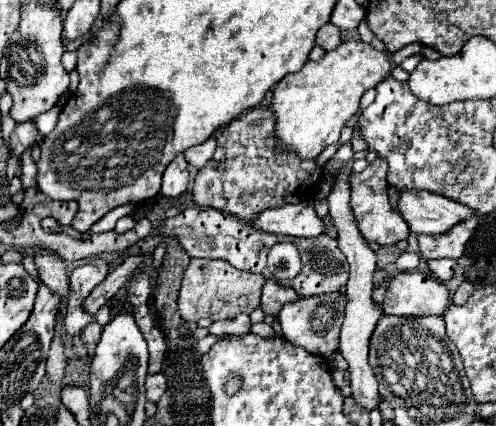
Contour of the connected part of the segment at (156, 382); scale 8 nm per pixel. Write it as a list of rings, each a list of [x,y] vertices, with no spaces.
[[[161,372],[157,374],[147,374],[147,380],[145,380],[145,394],[147,394],[147,400],[155,402],[161,398],[161,394],[165,392],[165,376]]]

